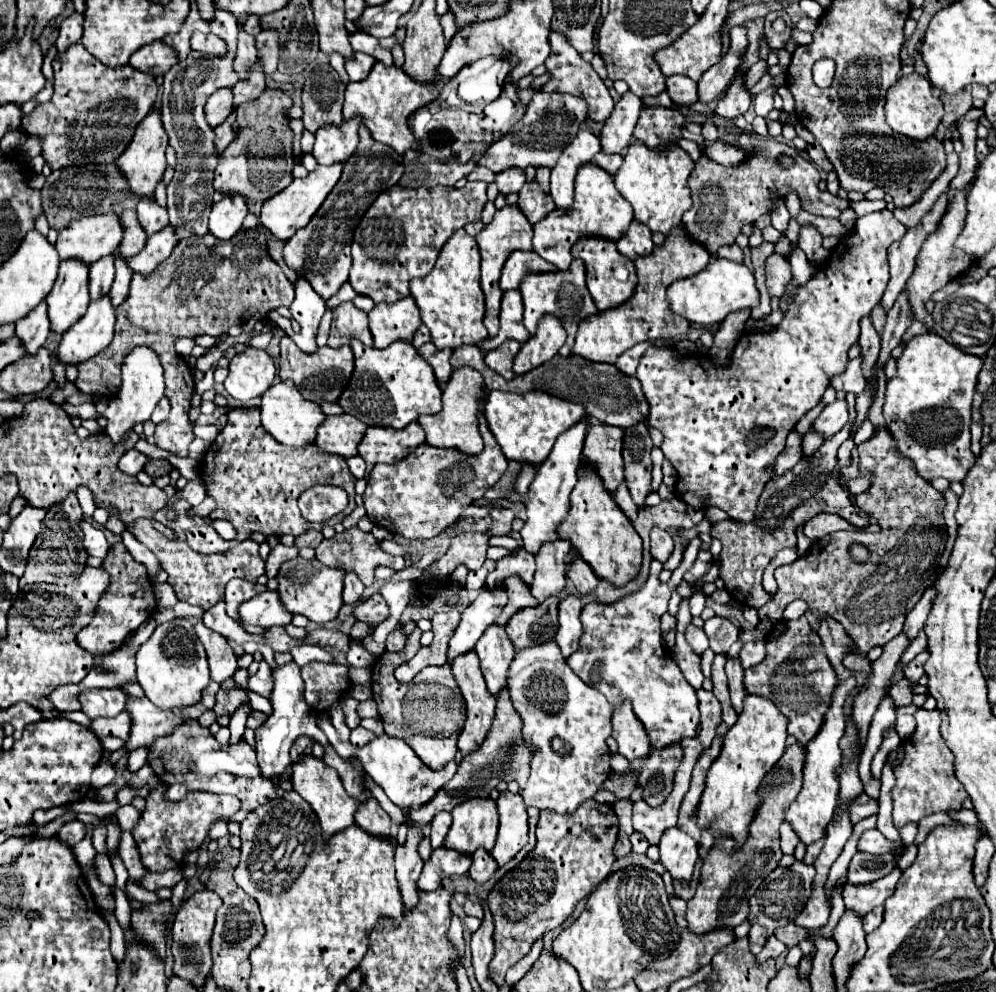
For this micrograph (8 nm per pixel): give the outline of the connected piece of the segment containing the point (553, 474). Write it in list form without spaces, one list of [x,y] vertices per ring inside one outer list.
[[[584,420],[584,422],[578,422],[576,426],[572,426],[572,430],[566,430],[564,434],[560,434],[552,452],[550,452],[550,456],[538,468],[536,478],[530,484],[528,492],[526,494],[513,492],[508,495],[508,500],[522,502],[528,510],[528,520],[526,520],[524,528],[520,530],[520,536],[524,540],[524,550],[530,552],[530,554],[538,554],[538,550],[544,542],[560,540],[558,526],[562,524],[562,520],[568,516],[568,510],[570,510],[570,492],[576,484],[576,470],[580,468],[586,426],[588,424]]]

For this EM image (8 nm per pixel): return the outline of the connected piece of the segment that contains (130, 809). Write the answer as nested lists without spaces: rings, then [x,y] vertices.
[[[128,804],[128,806],[120,806],[120,808],[118,808],[116,818],[118,818],[120,828],[130,832],[130,830],[132,830],[132,826],[136,824],[136,818],[140,818],[140,814],[138,814],[138,810],[136,810],[132,804]]]

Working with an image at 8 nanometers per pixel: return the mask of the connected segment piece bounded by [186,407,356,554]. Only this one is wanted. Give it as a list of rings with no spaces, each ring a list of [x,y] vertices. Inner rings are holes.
[[[258,407],[234,408],[228,412],[228,424],[220,430],[216,440],[212,442],[212,448],[208,448],[206,456],[198,464],[198,474],[206,486],[206,494],[216,502],[216,508],[210,512],[210,518],[224,518],[238,532],[238,536],[228,542],[222,540],[214,528],[188,528],[186,540],[190,548],[200,554],[226,552],[228,548],[248,540],[252,532],[260,532],[264,536],[300,536],[306,530],[316,528],[312,522],[302,518],[296,506],[298,496],[316,484],[330,484],[346,490],[350,504],[344,510],[344,518],[356,508],[356,478],[352,478],[346,460],[336,458],[334,454],[324,454],[314,444],[306,448],[288,448],[276,442],[264,430]]]

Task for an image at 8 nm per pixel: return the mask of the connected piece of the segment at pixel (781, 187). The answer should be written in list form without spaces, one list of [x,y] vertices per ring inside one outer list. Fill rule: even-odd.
[[[728,132],[724,140],[732,144],[740,144],[746,150],[762,148],[764,160],[752,156],[750,162],[744,162],[744,166],[730,166],[730,168],[720,166],[704,156],[700,156],[700,160],[696,162],[696,168],[690,176],[690,190],[692,190],[694,206],[684,214],[682,224],[686,228],[686,234],[698,244],[702,244],[710,252],[712,258],[718,254],[720,246],[734,244],[744,224],[754,224],[762,214],[768,214],[772,210],[772,194],[776,194],[778,198],[786,198],[786,194],[796,192],[802,202],[802,210],[816,216],[828,216],[828,218],[838,218],[840,212],[850,206],[850,200],[832,196],[830,192],[820,192],[818,190],[820,174],[816,166],[804,160],[794,148],[780,144],[776,138],[764,140],[754,134]],[[780,156],[794,158],[794,166],[782,168],[778,160]]]

